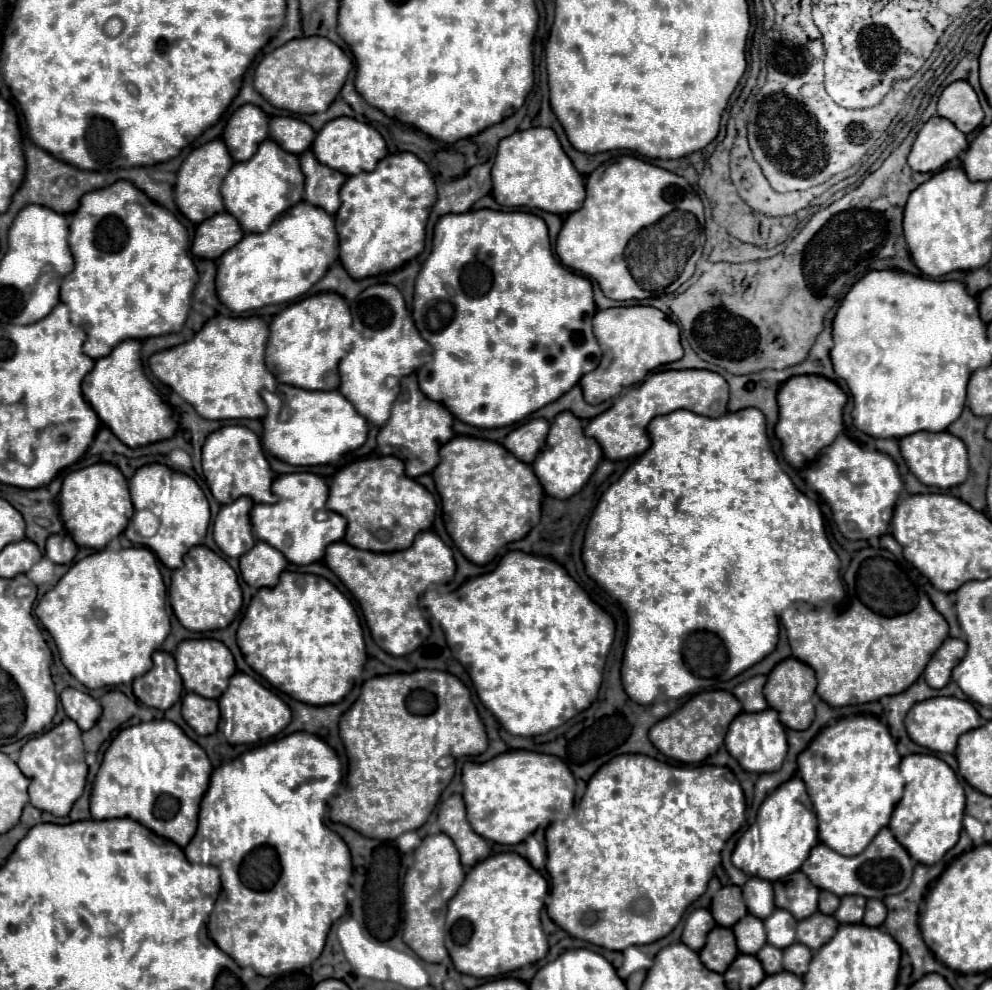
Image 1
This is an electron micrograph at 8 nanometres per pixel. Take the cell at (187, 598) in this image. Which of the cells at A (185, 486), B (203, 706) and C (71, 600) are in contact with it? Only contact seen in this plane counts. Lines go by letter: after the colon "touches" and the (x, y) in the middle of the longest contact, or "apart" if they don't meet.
A: touches (186, 554)
B: apart
C: touches (167, 597)

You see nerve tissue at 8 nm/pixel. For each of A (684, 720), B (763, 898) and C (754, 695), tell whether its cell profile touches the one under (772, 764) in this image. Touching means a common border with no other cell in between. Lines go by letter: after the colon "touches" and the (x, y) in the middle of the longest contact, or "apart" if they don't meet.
A: touches (728, 727)
B: apart
C: touches (754, 711)

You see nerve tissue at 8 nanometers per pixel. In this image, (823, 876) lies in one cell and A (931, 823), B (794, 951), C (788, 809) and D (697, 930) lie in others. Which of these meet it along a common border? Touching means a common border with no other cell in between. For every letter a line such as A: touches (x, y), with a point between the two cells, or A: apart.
A: touches (902, 844)
B: apart
C: touches (807, 854)
D: apart

